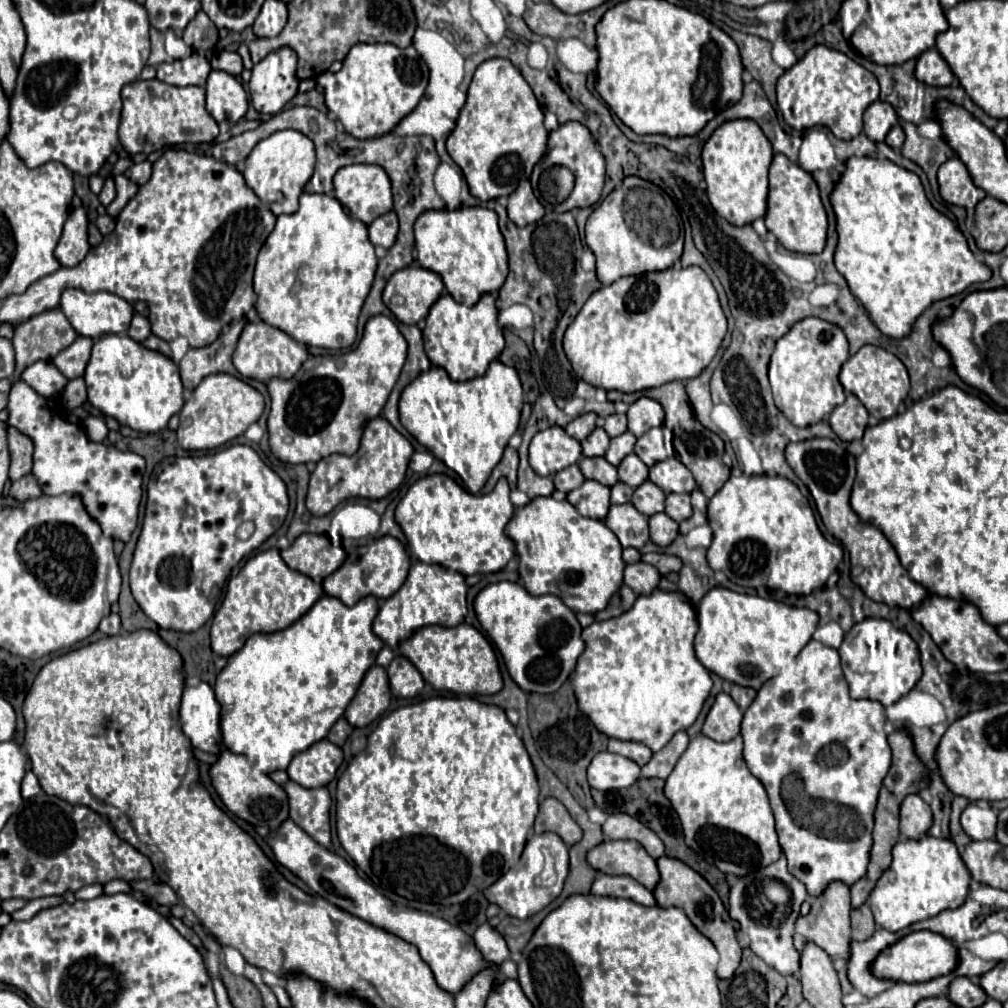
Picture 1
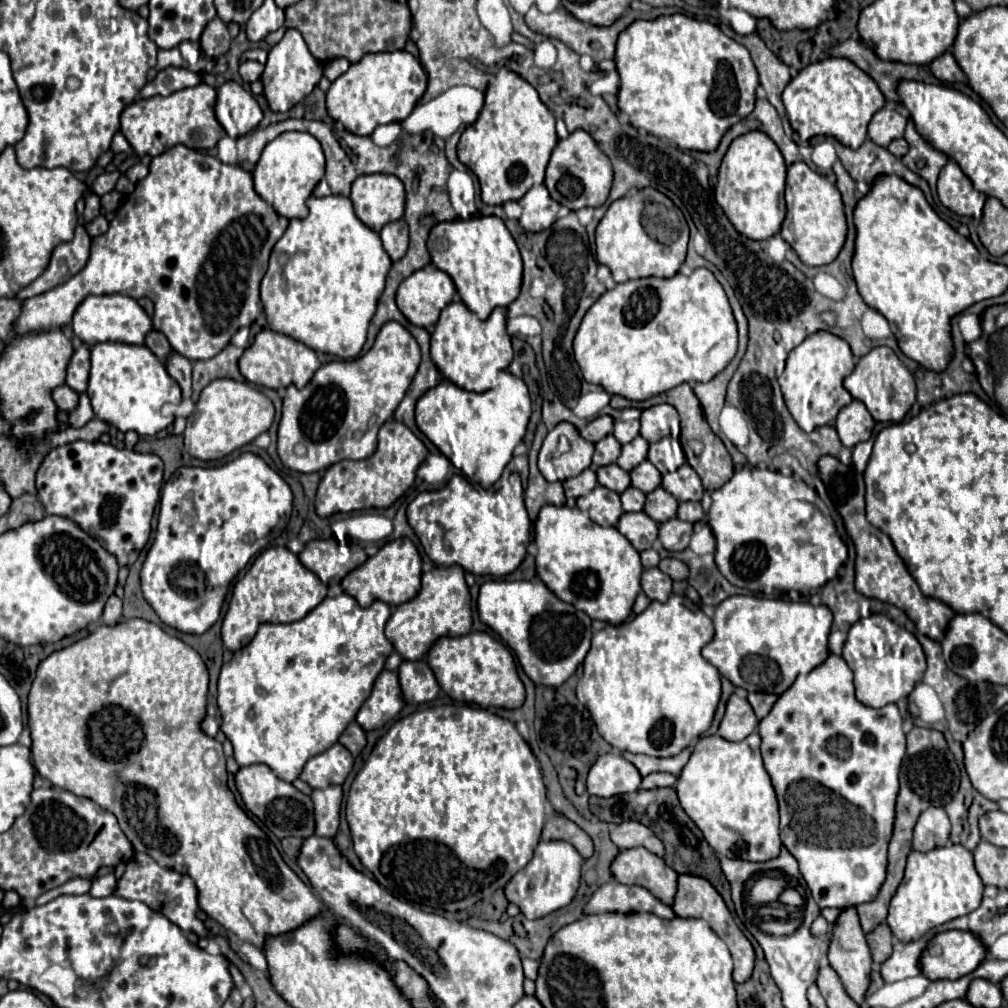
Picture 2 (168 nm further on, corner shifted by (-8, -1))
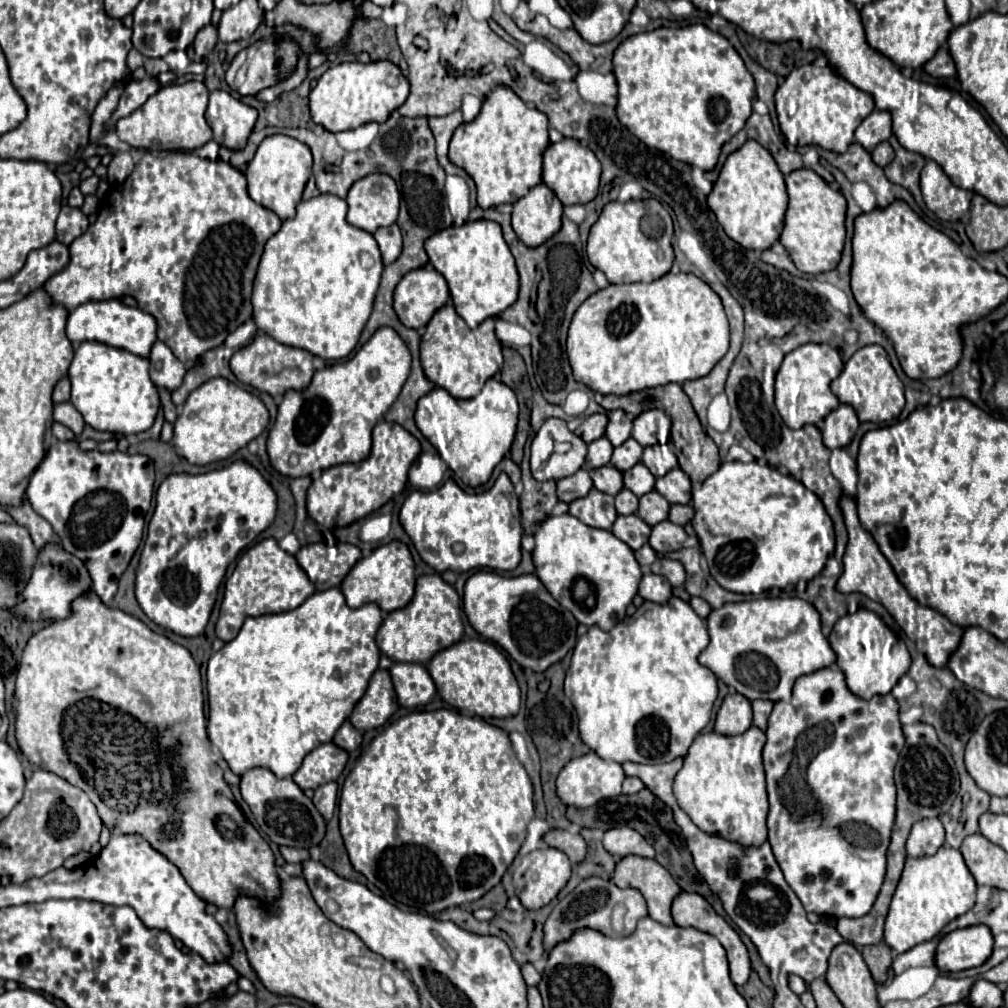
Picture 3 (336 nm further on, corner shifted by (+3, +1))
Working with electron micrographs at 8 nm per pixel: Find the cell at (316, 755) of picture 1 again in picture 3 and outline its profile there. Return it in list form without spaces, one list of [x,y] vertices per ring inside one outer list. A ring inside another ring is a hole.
[[[333,742],[321,744],[311,754],[305,756],[305,760],[303,760],[301,768],[295,772],[293,780],[303,790],[307,790],[307,788],[315,790],[321,784],[337,780],[345,768],[345,764],[347,764],[347,752],[345,750],[341,750]]]

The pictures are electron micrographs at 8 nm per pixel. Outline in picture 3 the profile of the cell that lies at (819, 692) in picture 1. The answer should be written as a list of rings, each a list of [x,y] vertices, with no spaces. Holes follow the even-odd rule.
[[[823,668],[817,670],[813,674],[801,676],[795,686],[793,686],[793,696],[789,702],[775,702],[773,714],[769,716],[769,728],[767,728],[767,744],[763,748],[763,762],[765,762],[765,774],[767,774],[767,794],[769,794],[769,818],[767,818],[767,826],[769,826],[769,844],[773,848],[775,860],[787,880],[787,884],[791,886],[791,890],[797,894],[797,898],[801,900],[803,908],[807,912],[817,912],[823,916],[833,916],[833,918],[861,918],[865,916],[879,890],[881,884],[885,880],[885,866],[887,866],[887,848],[891,842],[891,828],[895,822],[895,782],[893,782],[893,770],[899,758],[899,752],[905,746],[905,736],[901,730],[901,722],[899,722],[899,704],[897,700],[887,694],[887,696],[873,696],[871,702],[857,698],[855,694],[851,694],[851,690],[845,684],[845,676],[841,674],[841,670],[837,668]],[[815,730],[815,736],[805,736],[805,732]],[[793,766],[793,774],[789,776],[789,770]],[[821,804],[827,804],[821,806]],[[833,910],[833,912],[831,912]]]

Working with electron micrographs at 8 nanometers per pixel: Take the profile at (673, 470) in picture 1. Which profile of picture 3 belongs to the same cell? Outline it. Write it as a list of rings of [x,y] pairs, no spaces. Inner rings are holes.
[[[681,468],[671,470],[663,478],[657,478],[655,490],[667,498],[669,504],[689,504],[691,500],[691,480]]]

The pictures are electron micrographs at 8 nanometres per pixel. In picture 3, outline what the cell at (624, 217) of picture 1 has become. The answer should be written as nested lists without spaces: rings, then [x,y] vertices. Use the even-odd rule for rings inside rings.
[[[655,198],[639,202],[609,202],[599,220],[593,224],[587,256],[589,262],[601,270],[609,284],[623,282],[653,282],[665,276],[673,264],[673,222],[661,202]]]

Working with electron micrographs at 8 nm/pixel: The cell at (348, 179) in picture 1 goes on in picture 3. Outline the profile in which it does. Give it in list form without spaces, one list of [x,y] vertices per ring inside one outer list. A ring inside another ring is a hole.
[[[369,174],[357,180],[347,196],[349,224],[375,232],[381,226],[391,226],[399,214],[399,190],[391,176],[387,174]]]

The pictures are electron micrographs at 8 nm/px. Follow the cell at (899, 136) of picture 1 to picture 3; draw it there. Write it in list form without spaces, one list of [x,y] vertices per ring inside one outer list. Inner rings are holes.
[[[881,142],[881,144],[871,152],[871,156],[873,156],[873,162],[875,162],[877,166],[885,168],[885,166],[893,160],[893,148],[889,146],[889,142]]]

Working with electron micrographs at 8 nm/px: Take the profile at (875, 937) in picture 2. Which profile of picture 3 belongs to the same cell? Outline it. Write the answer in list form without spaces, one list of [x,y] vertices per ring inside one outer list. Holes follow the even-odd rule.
[[[881,942],[877,946],[863,946],[861,954],[863,954],[863,958],[865,958],[865,962],[867,962],[867,966],[869,966],[869,970],[871,970],[873,978],[875,978],[875,982],[883,984],[887,980],[887,972],[889,972],[891,962],[893,962],[891,948],[885,942]]]

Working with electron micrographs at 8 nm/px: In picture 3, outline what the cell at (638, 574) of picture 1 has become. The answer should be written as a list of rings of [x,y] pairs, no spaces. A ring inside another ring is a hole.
[[[645,574],[641,584],[639,584],[639,594],[641,598],[649,600],[649,602],[667,602],[673,594],[673,588],[669,584],[669,580],[665,576],[657,576],[657,574]]]

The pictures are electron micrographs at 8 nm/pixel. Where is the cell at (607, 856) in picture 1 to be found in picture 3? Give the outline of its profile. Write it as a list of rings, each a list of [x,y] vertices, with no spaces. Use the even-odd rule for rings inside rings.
[[[629,856],[617,862],[615,874],[611,878],[619,888],[635,888],[643,894],[649,916],[663,926],[673,926],[671,902],[679,896],[681,888],[661,864],[651,858]]]

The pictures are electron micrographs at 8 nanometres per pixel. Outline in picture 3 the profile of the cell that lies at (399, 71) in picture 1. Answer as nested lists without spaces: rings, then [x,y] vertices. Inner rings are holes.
[[[387,60],[369,62],[369,64],[341,62],[341,64],[331,66],[317,80],[317,86],[309,94],[309,110],[311,110],[311,118],[315,124],[321,124],[329,132],[343,132],[343,130],[359,128],[361,124],[367,124],[367,122],[379,122],[379,124],[385,122],[389,114],[407,100],[407,96],[409,96],[409,82],[393,62],[387,62]]]

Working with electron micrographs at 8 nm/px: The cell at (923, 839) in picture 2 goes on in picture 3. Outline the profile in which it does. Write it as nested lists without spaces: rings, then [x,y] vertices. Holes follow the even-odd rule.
[[[925,818],[917,824],[913,824],[909,842],[907,842],[907,854],[913,858],[931,856],[935,854],[945,842],[945,828],[939,818]]]

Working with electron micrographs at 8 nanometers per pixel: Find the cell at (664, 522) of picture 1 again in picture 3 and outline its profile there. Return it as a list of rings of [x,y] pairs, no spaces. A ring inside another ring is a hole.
[[[663,520],[659,522],[657,526],[653,526],[653,532],[651,532],[651,538],[649,538],[649,544],[655,552],[659,554],[669,554],[669,552],[675,552],[675,550],[681,550],[683,548],[683,542],[685,542],[687,534],[681,526],[669,522],[669,520]]]

